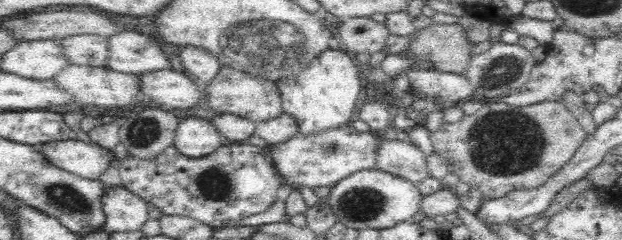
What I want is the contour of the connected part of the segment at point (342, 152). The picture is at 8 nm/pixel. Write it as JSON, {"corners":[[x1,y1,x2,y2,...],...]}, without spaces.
{"corners":[[353,126,328,128,322,132,300,134,288,138,286,142,266,145,266,157,276,168,282,184,290,187,300,184,313,189,316,186,332,187,346,176,360,170,376,168,376,152,382,142,382,135,370,130,359,132]]}

